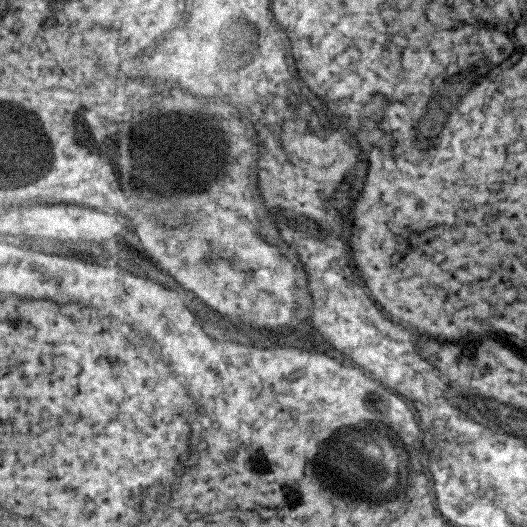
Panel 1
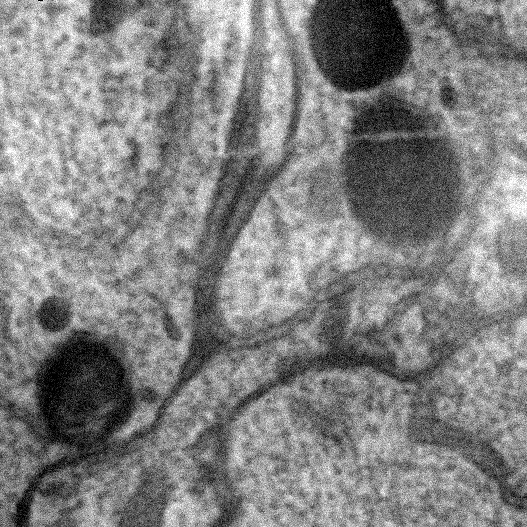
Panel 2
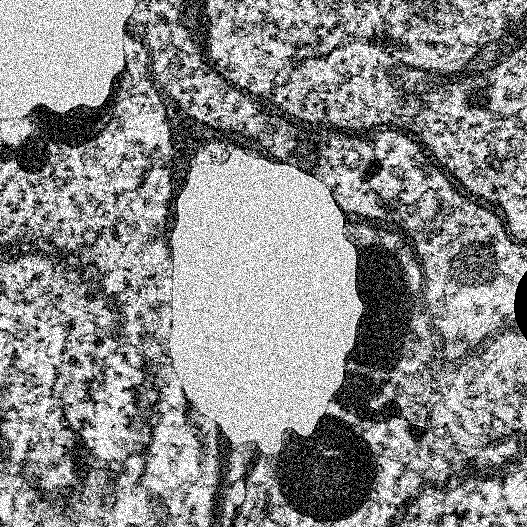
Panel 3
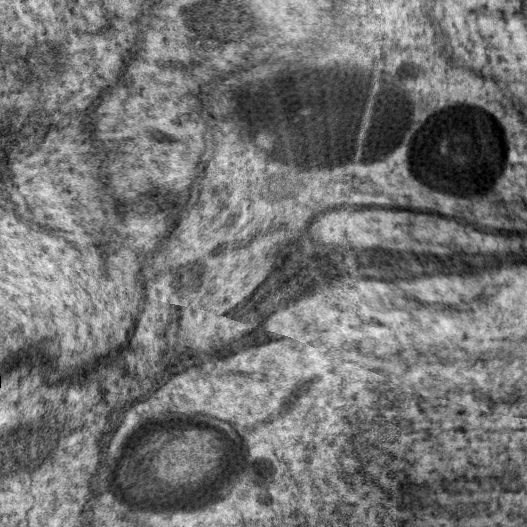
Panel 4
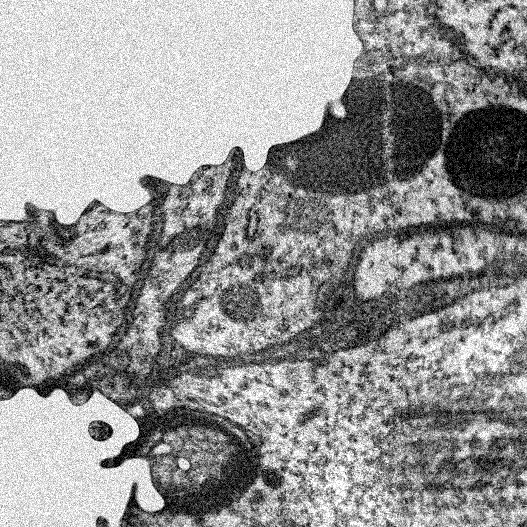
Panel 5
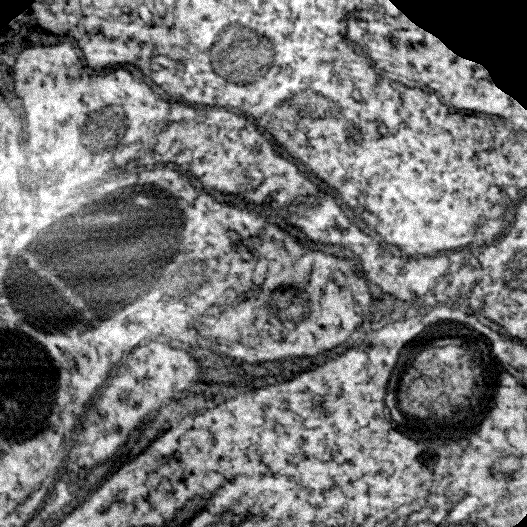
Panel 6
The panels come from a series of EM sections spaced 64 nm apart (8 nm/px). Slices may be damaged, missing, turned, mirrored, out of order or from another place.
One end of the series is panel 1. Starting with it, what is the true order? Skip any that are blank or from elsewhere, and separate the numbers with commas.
1, 2, 3, 4, 5, 6

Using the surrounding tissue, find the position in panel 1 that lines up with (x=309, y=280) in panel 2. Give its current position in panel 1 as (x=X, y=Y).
(x=267, y=244)

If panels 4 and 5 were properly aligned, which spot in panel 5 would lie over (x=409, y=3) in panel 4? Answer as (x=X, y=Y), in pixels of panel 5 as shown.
(x=421, y=10)

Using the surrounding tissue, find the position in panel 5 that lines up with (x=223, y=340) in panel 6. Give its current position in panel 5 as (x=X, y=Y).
(x=309, y=300)

